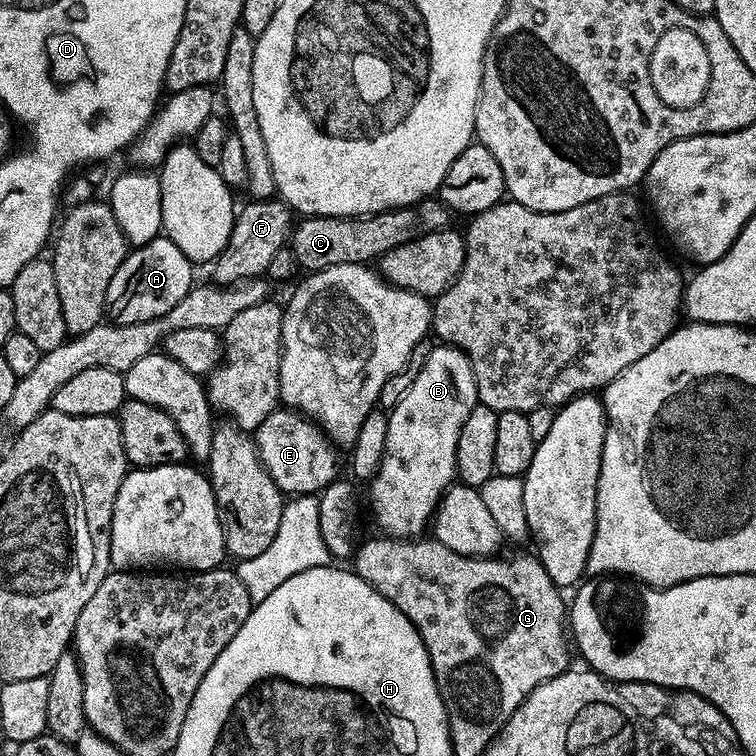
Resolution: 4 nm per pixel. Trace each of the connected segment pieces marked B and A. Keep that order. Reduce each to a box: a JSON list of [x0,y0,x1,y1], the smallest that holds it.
[[370,346,477,538],[104,234,194,324]]

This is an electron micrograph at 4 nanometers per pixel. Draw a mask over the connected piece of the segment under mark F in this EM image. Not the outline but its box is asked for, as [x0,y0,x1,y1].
[211,199,294,284]

